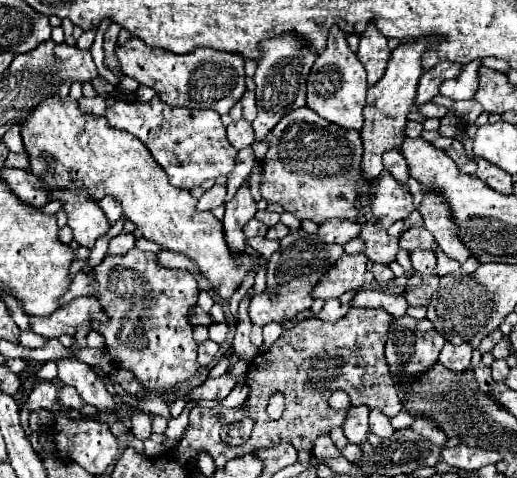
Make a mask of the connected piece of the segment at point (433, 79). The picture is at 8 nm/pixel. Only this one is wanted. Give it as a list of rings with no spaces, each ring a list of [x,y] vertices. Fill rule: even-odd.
[[[443,61],[428,71],[422,73],[420,79],[420,87],[418,87],[418,95],[416,95],[416,103],[426,103],[430,101],[434,95],[438,95],[438,87],[448,79],[454,79],[462,73],[464,65],[452,65],[450,61]]]

